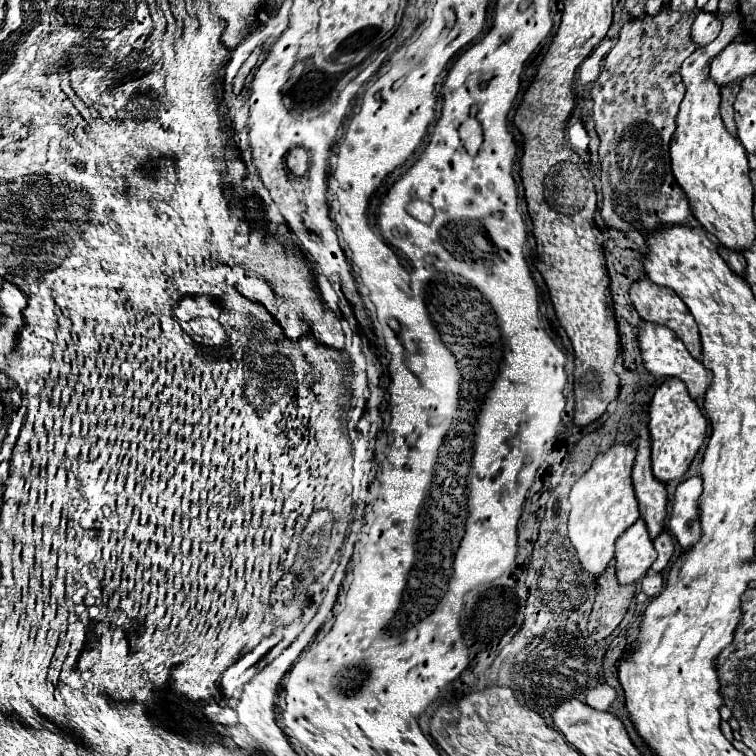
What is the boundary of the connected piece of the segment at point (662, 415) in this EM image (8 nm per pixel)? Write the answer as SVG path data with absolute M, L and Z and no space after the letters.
M667 378L653 394L649 404L649 438L651 438L651 470L653 476L667 484L679 480L691 466L695 454L699 452L707 436L707 420L701 414L699 406L691 400L685 384L675 378Z

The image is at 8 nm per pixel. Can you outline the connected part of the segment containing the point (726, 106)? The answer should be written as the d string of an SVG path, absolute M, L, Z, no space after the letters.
M733 82L729 86L723 86L721 88L721 118L723 118L723 124L725 128L735 134L735 120L733 120L733 102L735 102L735 96L739 92L739 82Z

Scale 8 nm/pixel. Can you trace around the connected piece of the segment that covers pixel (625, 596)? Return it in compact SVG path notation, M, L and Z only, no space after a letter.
M611 560L605 572L597 578L597 584L599 592L587 624L587 632L595 642L607 638L619 626L635 594L635 584L621 586L617 582L615 560Z

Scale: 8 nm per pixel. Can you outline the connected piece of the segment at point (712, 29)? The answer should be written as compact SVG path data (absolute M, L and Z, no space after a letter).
M699 12L695 22L693 22L693 28L691 28L691 38L695 42L695 46L707 46L709 42L713 42L717 38L721 30L721 22L715 14L707 14L707 12Z

